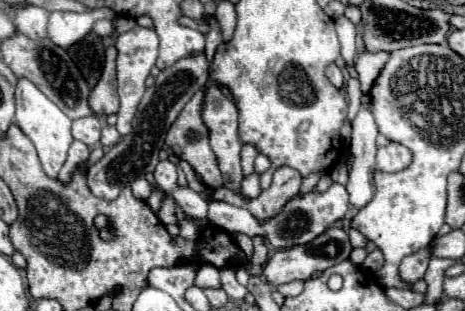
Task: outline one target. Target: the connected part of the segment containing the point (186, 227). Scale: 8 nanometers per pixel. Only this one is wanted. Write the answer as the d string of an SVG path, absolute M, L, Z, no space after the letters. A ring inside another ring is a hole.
M179 205L175 209L175 217L177 217L177 223L179 223L179 235L185 237L185 239L195 239L197 233L199 233L199 229L197 229L197 225L191 219L185 217L185 213L181 211Z

